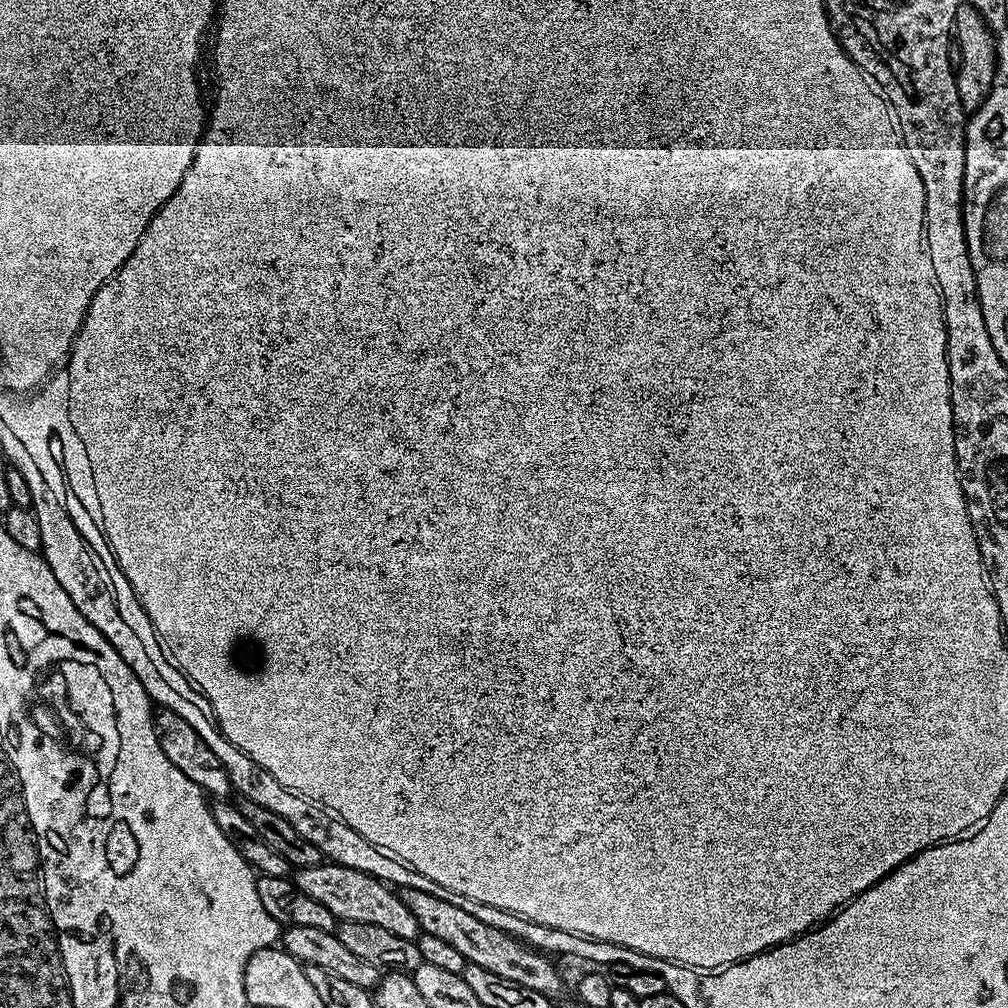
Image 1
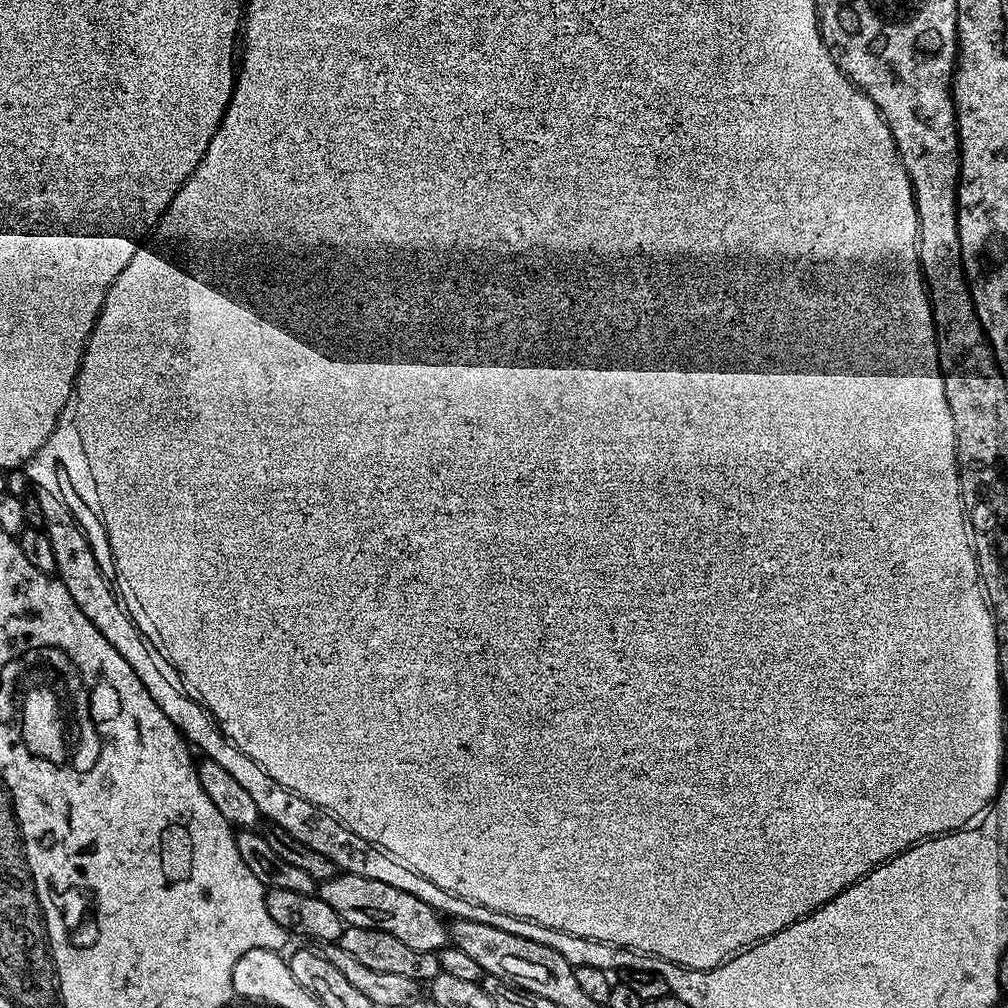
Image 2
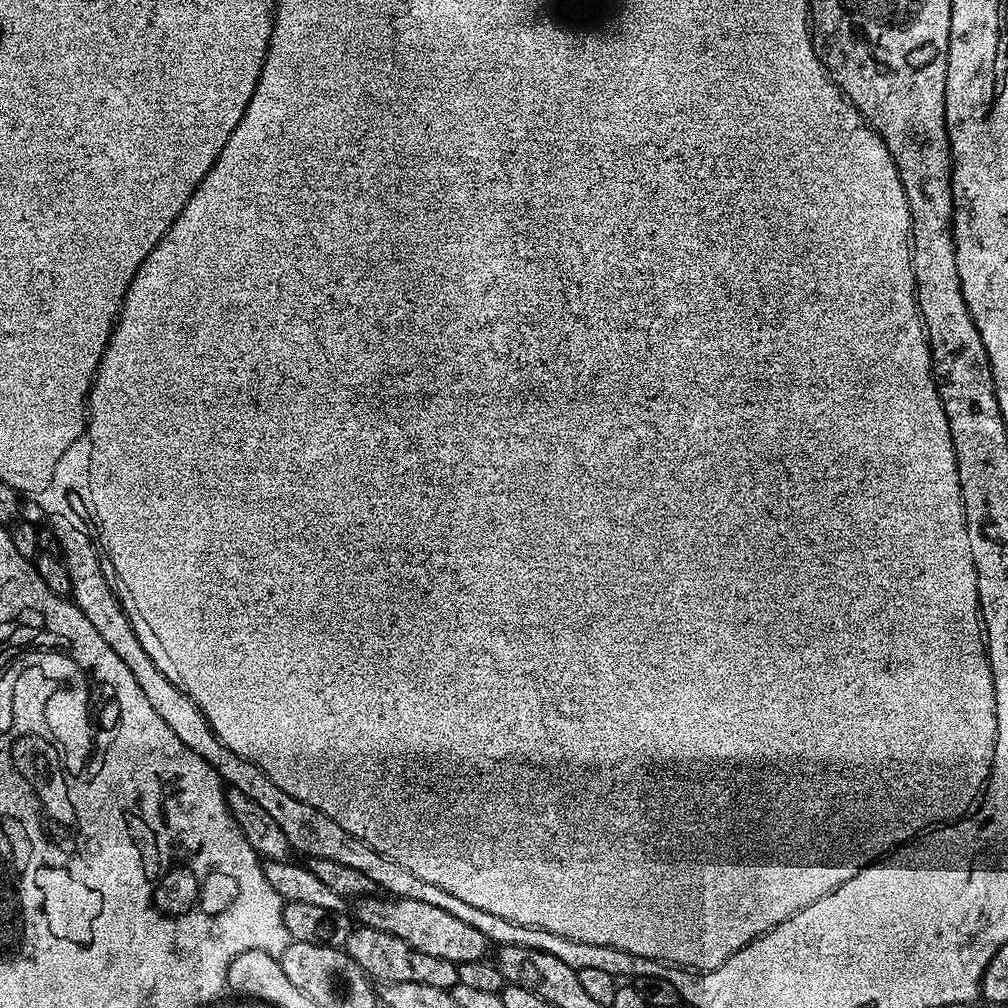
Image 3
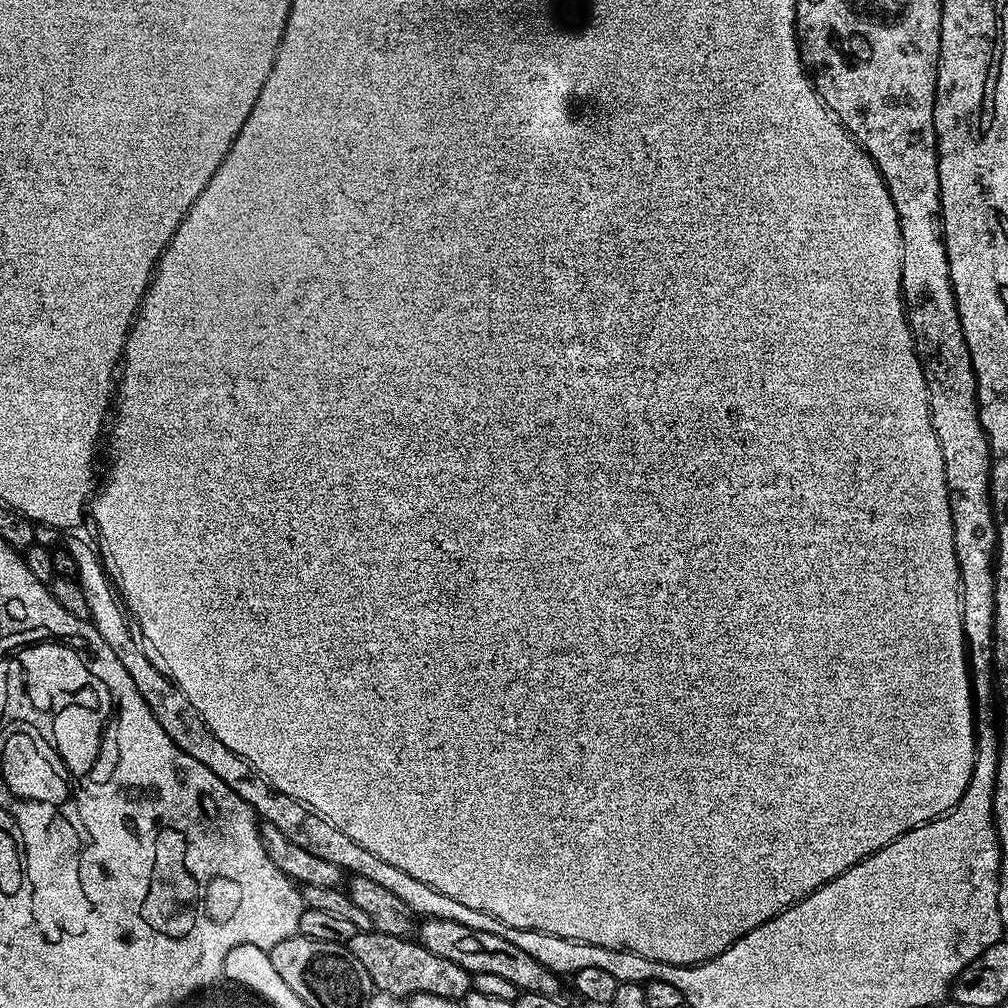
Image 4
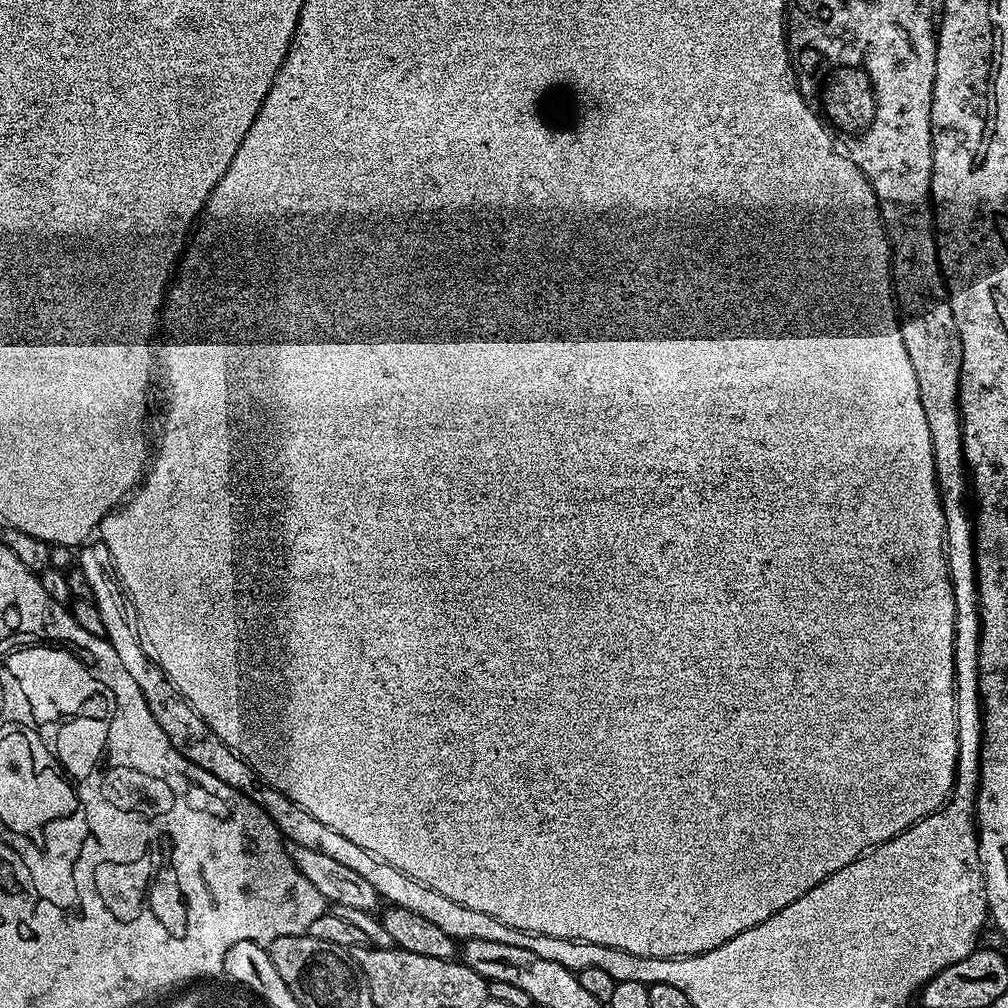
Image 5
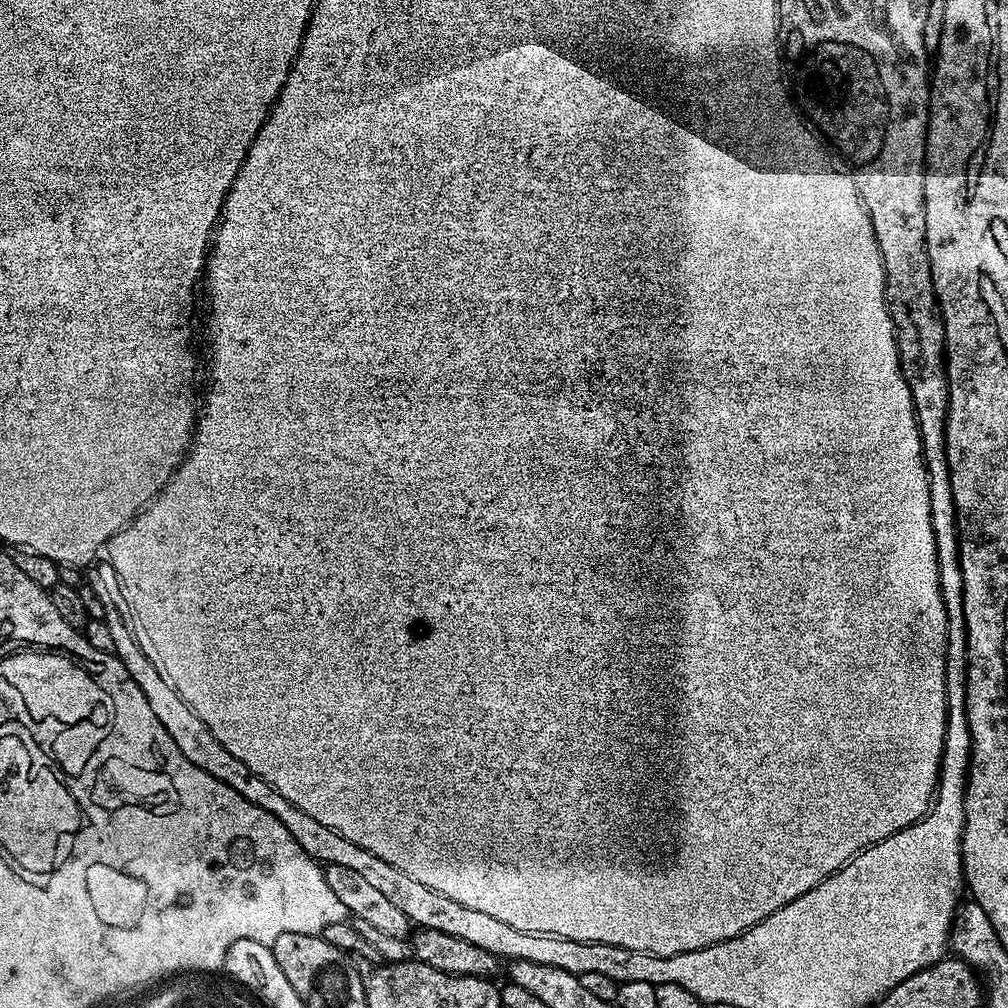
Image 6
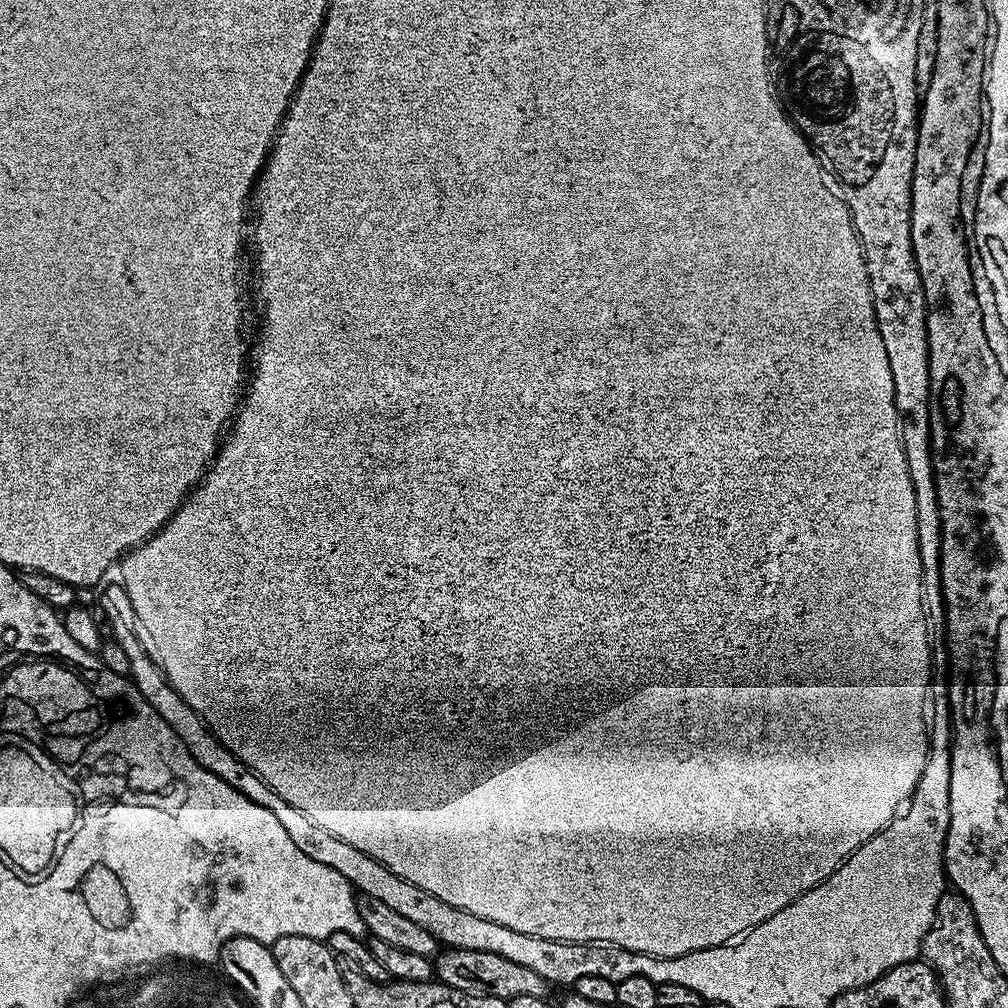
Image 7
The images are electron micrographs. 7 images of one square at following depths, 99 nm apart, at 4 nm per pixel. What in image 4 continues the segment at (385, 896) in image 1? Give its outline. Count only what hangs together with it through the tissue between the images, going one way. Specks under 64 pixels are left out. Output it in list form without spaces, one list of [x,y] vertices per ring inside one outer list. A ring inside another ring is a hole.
[[[428,918],[419,925],[418,940],[426,950],[430,950],[430,954],[438,954],[438,958],[446,958],[449,962],[458,962],[458,966],[470,974],[498,974],[512,982],[520,992],[537,992],[554,997],[561,995],[561,977],[557,973],[530,958],[526,950],[506,942],[506,938],[498,938],[498,934],[486,934],[486,930],[474,930],[474,926],[462,926],[462,922],[446,918]]]

